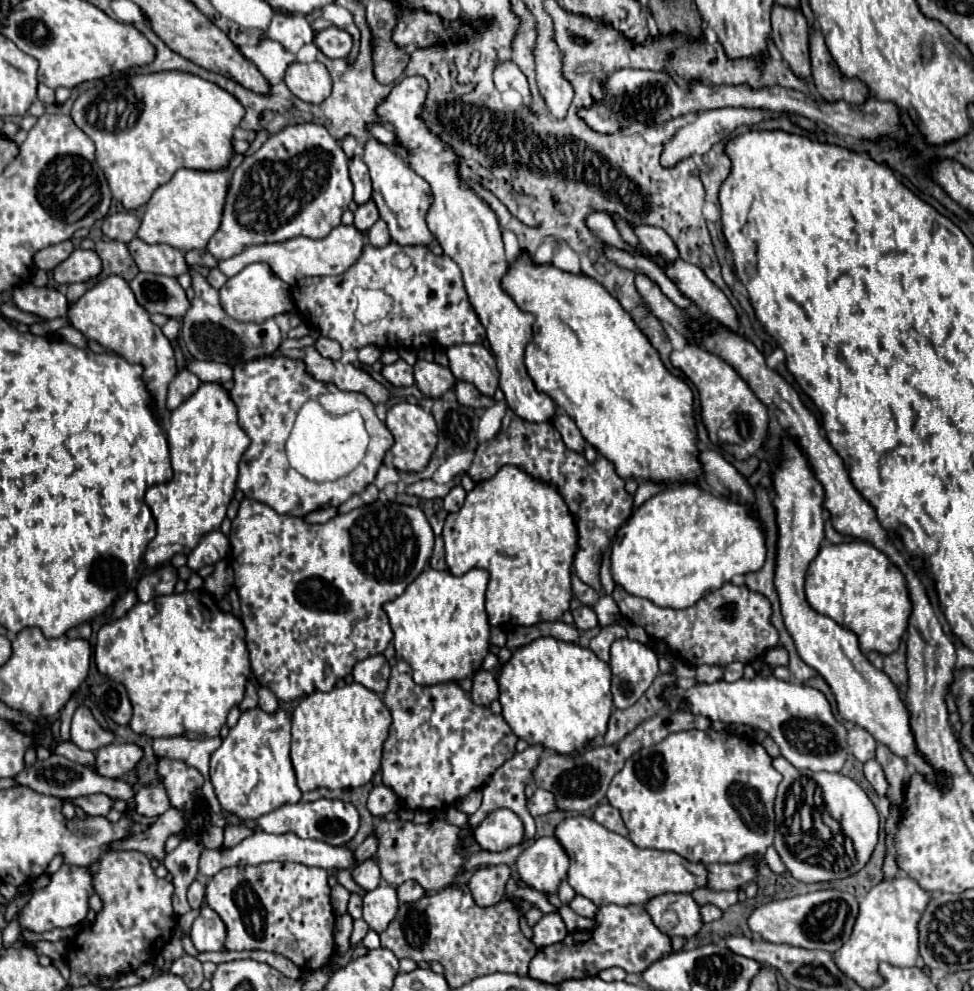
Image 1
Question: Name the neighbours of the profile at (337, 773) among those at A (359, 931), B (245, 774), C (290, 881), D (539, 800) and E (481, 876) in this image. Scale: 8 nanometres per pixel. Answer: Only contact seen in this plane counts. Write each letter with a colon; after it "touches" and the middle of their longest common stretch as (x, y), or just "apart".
A: apart
B: touches (290, 756)
C: apart
D: apart
E: apart

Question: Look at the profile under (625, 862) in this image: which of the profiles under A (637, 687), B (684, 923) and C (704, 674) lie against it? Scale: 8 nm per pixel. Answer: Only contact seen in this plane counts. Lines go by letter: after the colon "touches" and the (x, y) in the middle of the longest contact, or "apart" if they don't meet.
A: apart
B: touches (668, 893)
C: apart

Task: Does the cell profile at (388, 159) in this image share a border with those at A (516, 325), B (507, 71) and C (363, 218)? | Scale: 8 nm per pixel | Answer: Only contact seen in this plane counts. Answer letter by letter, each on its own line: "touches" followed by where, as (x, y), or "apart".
A: touches (430, 196)
B: apart
C: touches (377, 207)

